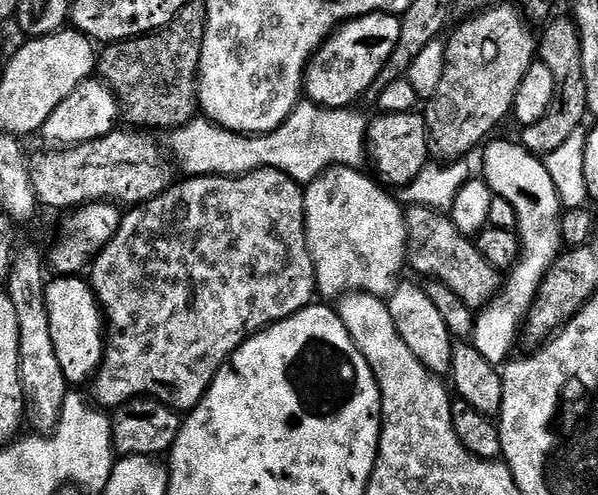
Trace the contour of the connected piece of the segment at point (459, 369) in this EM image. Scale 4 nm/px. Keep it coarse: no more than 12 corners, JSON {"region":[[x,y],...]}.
{"region":[[400,280],[388,316],[427,370],[453,365],[452,380],[483,369],[477,353],[453,355],[454,342],[436,299]]}

